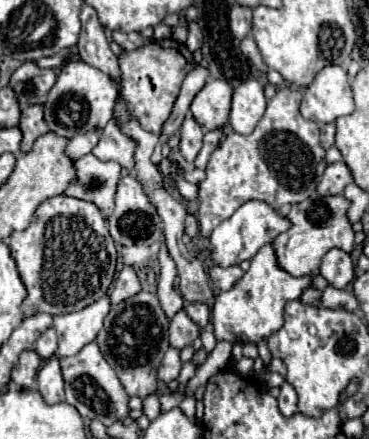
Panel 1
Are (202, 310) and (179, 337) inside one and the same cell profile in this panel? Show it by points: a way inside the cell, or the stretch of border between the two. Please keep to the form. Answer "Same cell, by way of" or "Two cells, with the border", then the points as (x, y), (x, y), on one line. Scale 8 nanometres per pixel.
Two cells, with the border (183, 309), (186, 311), (186, 314), (188, 314), (188, 316), (190, 317), (190, 320), (192, 320), (192, 322), (195, 322), (201, 329)

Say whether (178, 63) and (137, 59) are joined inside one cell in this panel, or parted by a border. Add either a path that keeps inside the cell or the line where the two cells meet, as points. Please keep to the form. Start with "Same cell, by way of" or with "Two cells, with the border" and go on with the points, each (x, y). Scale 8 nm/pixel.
Same cell, by way of (166, 56)

